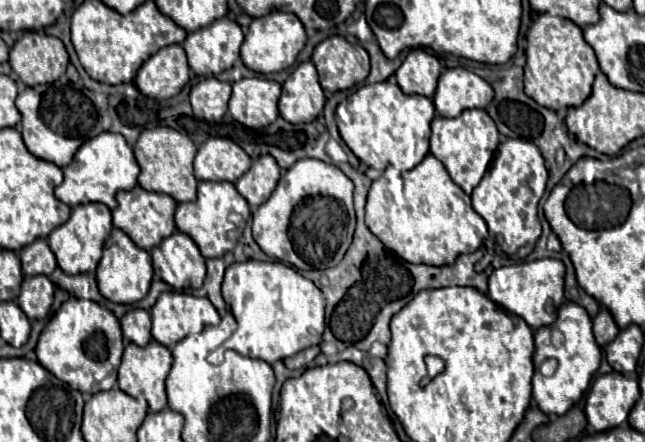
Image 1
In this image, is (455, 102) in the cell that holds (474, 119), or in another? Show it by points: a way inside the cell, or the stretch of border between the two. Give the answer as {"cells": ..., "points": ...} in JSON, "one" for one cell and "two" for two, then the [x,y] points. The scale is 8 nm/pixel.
{"cells":"two","points":[[437,114],[445,116],[446,118],[456,118],[456,116],[462,114],[464,110],[486,109]]}

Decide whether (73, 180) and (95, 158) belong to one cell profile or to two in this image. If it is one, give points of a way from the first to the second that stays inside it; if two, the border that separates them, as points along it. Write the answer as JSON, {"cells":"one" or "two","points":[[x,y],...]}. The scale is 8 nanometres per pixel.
{"cells":"one","points":[[87,171]]}

